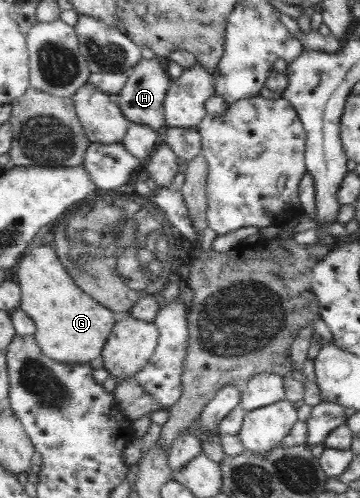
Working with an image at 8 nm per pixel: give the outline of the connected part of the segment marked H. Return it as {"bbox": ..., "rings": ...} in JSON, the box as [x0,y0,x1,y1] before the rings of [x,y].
{"bbox":[120,57,173,134],"rings":[[[158,57],[153,59],[143,58],[131,69],[129,72],[129,81],[127,81],[125,88],[120,93],[120,106],[132,123],[151,125],[155,131],[164,134],[168,127],[166,99],[173,85],[171,80],[173,79],[169,75],[169,71],[161,65]]]}

